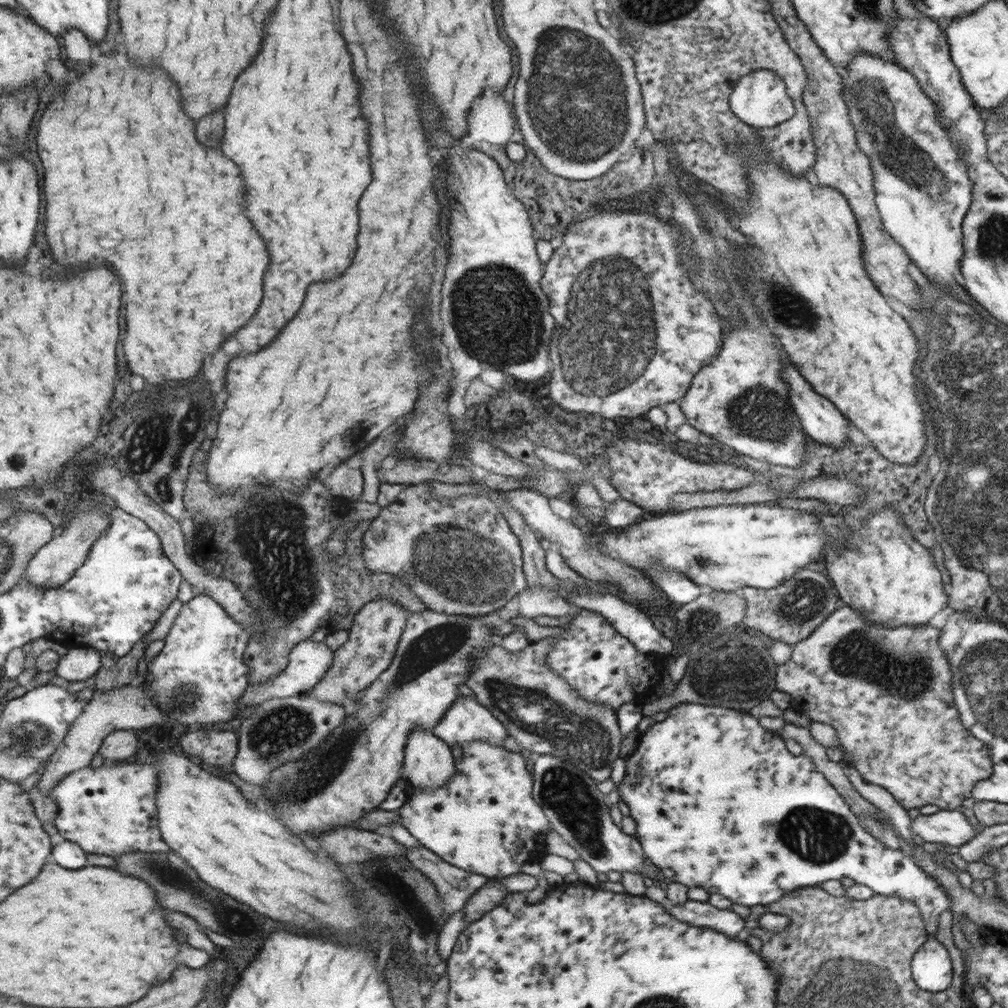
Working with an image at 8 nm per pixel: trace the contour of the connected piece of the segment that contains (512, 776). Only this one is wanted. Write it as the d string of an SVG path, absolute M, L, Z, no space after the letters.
M476 740L465 744L462 749L463 758L455 761L455 774L450 783L438 789L424 789L421 795L415 793L399 809L399 822L422 847L458 868L490 879L521 872L522 864L530 863L532 858L538 859L538 854L542 854L540 846L544 844L546 834L553 830L546 812L535 802L535 776L526 769L527 761L520 753L508 751L502 746L492 746L483 740Z

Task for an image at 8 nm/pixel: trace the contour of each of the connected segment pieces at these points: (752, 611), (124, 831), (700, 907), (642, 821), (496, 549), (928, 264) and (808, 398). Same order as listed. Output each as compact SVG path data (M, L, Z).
M804 567L802 572L784 581L782 585L771 589L744 587L737 589L736 594L746 601L746 612L743 618L747 628L757 630L760 634L772 640L794 645L803 641L835 612L836 609L846 606L840 598L835 582L820 570Z
M118 762L110 767L88 767L69 774L66 779L52 791L51 797L58 803L58 819L54 821L56 828L66 841L80 844L88 854L105 855L113 858L130 854L134 851L174 852L164 840L160 827L160 767L153 763Z
M665 899L661 904L670 916L680 919L680 922L699 928L712 929L730 938L735 938L746 927L746 922L738 914L729 909L720 910L708 901L698 902L688 899L682 904L672 904Z
M680 703L671 708L661 718L658 724L647 728L640 735L637 748L630 753L625 760L625 776L622 784L618 786L620 801L624 801L630 809L630 817L636 821L635 837L644 846L644 854L663 872L663 876L670 878L671 882L679 882L688 888L700 887L707 890L709 894L721 894L733 903L742 906L767 905L779 901L780 898L796 889L805 887L816 887L827 880L840 880L840 878L852 878L858 884L865 884L871 888L876 895L899 896L911 900L914 906L923 911L923 918L928 926L932 926L933 934L938 930L938 921L943 910L951 906L951 898L943 891L943 888L930 877L915 860L904 855L900 850L892 850L884 846L880 840L874 840L864 828L860 828L858 818L854 812L850 812L848 802L838 791L828 783L826 776L818 770L816 762L808 755L794 756L784 748L784 742L779 736L768 732L758 724L756 718L748 716L748 712L734 712L734 709L703 703Z
M416 482L414 485L408 485L408 488L402 491L393 503L382 507L379 515L373 521L367 523L364 527L361 547L363 559L368 568L373 572L396 574L400 578L404 578L405 582L408 582L410 589L432 611L450 615L476 615L477 617L485 614L497 614L498 611L504 610L504 606L508 606L508 602L512 602L512 598L520 598L525 594L526 590L529 590L527 574L524 574L524 553L520 538L511 529L511 523L508 522L507 515L504 514L500 505L484 494L471 493L440 501L432 498L426 482Z
M858 51L855 57L847 64L844 77L844 90L847 90L848 102L851 105L851 122L855 125L855 135L858 138L859 149L871 159L871 167L875 175L875 202L878 203L879 213L882 215L883 225L891 233L892 238L899 242L904 250L911 254L913 262L920 268L921 272L926 274L930 282L937 282L935 288L939 284L958 284L956 274L958 268L961 268L963 262L963 218L969 210L972 202L972 187L968 178L967 166L963 161L963 154L959 150L959 146L955 146L955 142L951 141L947 128L943 127L943 123L939 121L939 114L936 112L936 105L928 94L919 85L919 79L914 74L910 74L896 62L885 61L883 58L871 55L862 51Z
M794 366L784 368L783 380L789 384L789 398L796 416L801 420L803 430L806 431L808 438L813 439L820 444L826 444L828 448L840 450L844 448L849 441L849 424L845 416L834 406L827 398L820 396L811 384L799 374Z

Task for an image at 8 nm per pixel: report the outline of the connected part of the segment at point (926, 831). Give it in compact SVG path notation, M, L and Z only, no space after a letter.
M941 810L936 814L930 814L930 816L918 816L914 818L909 824L909 828L912 834L921 836L924 841L929 843L936 843L942 845L950 845L953 847L960 847L970 843L973 838L977 836L976 831L978 826L974 826L968 822L959 810Z

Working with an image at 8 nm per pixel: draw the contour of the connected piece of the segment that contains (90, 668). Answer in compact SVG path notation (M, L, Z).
M70 646L70 652L61 657L60 663L56 668L57 675L67 679L70 682L80 682L98 676L98 670L102 670L102 656L104 653L96 648L88 646Z

